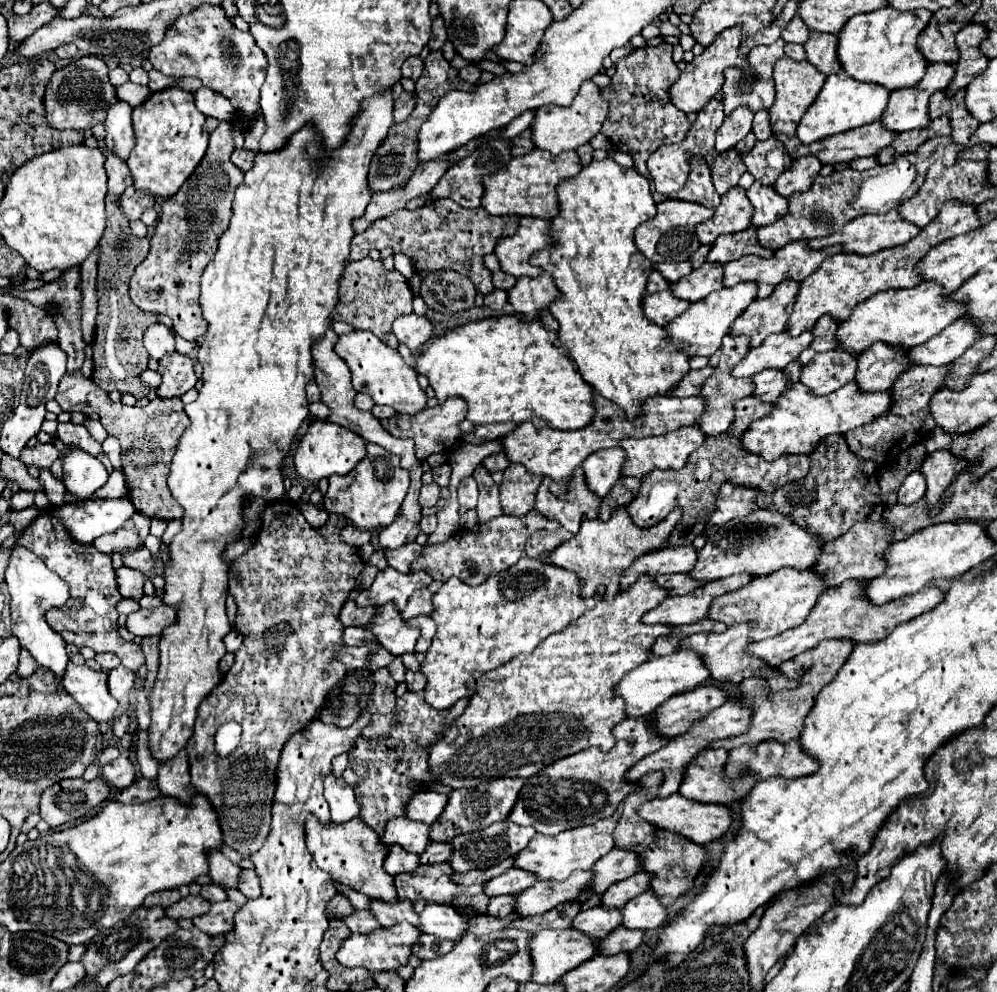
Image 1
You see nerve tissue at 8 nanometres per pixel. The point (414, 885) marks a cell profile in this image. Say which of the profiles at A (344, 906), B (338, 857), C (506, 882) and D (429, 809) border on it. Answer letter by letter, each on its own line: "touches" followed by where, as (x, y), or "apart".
A: apart
B: touches (395, 886)
C: touches (484, 892)
D: apart

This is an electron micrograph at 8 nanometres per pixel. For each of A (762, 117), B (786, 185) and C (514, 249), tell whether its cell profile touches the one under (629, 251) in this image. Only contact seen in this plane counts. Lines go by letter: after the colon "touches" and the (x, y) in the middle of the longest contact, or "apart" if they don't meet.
A: apart
B: apart
C: touches (540, 248)

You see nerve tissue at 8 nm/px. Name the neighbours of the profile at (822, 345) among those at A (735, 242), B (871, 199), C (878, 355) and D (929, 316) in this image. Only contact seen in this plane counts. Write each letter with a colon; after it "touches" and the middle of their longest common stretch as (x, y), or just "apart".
A: apart
B: apart
C: apart
D: touches (835, 337)

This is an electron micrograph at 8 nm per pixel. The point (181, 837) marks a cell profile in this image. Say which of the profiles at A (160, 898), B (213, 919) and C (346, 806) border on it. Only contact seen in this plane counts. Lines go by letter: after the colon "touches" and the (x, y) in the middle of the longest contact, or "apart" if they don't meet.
A: touches (158, 891)
B: apart
C: apart

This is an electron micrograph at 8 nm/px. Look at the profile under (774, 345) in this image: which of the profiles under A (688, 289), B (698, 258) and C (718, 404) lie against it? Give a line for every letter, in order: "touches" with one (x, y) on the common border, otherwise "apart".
A: apart
B: apart
C: touches (738, 377)

